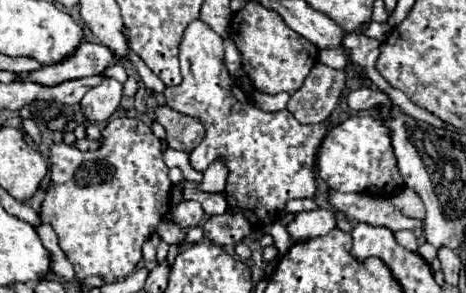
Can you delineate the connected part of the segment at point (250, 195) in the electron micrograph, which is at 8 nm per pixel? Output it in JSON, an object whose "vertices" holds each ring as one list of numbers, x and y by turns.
{"vertices":[[194,19,180,39,182,83,166,87,166,105,200,119,206,125,206,137,190,153,190,165,206,171,212,161,224,157,228,165,228,183,224,189,228,213,242,213,254,227,278,219,288,199,314,197,314,161,318,147,326,135,328,123,300,125,292,113,260,111,244,91,234,83,224,65,222,37,202,19]]}

